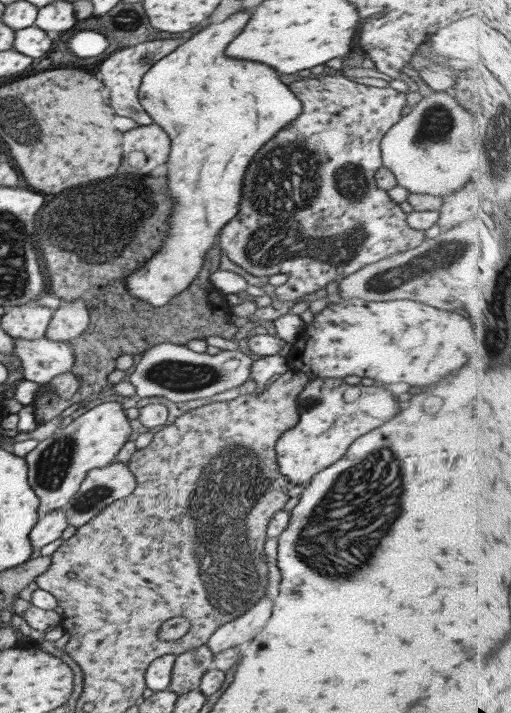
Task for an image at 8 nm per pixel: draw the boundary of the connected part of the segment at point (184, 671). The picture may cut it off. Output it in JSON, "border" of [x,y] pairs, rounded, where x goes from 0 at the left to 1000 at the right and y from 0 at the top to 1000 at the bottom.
{"border":[[[407,905],[344,919],[331,968],[350,975],[387,969],[401,942],[417,934],[417,914]]]}

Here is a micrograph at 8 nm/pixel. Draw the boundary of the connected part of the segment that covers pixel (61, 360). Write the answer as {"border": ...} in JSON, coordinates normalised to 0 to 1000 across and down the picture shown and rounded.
{"border":[[[25,475],[25,494],[47,515],[47,532],[67,537],[98,537],[106,527],[139,522],[145,512],[143,491],[117,478]]]}

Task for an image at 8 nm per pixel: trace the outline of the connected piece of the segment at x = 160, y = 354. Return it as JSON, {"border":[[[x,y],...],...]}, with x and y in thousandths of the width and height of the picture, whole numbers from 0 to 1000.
{"border":[[[311,481],[278,496],[278,504],[250,530],[274,558],[311,555],[335,564],[395,561],[419,553],[462,544],[489,533],[489,516],[497,505],[466,491],[432,492],[423,499],[403,494],[376,494],[364,484]]]}

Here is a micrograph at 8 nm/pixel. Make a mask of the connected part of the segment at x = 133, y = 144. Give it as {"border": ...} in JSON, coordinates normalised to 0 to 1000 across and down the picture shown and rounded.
{"border":[[[297,173],[270,177],[243,188],[239,196],[239,236],[247,244],[286,244],[329,224],[335,201],[331,191]]]}

